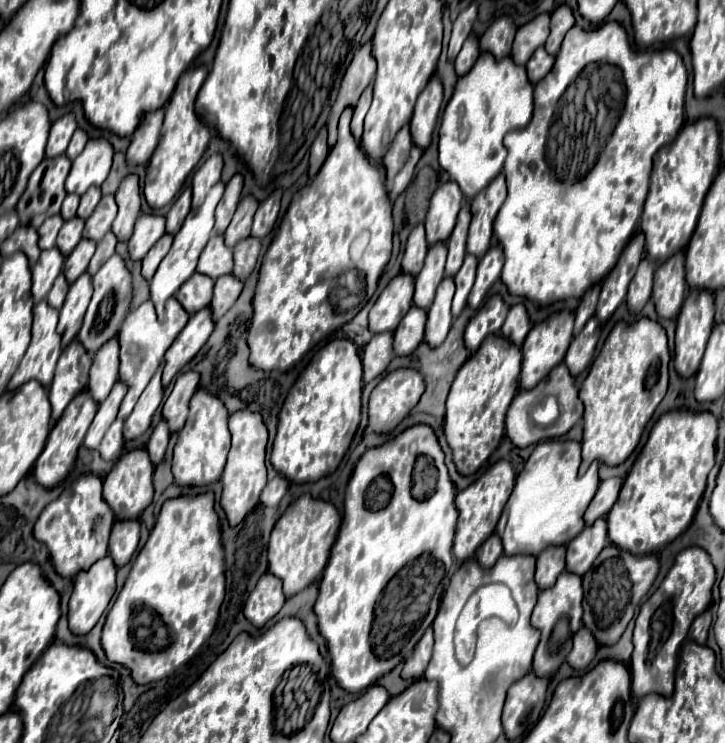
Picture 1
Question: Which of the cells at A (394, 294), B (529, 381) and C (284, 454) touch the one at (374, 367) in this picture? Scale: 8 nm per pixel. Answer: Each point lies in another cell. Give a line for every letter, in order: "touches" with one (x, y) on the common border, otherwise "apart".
A: touches (383, 331)
B: apart
C: touches (361, 366)

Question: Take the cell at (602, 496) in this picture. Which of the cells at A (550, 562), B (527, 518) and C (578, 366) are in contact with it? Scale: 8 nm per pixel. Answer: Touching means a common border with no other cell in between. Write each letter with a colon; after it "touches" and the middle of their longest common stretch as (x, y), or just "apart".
A: apart
B: touches (589, 503)
C: apart

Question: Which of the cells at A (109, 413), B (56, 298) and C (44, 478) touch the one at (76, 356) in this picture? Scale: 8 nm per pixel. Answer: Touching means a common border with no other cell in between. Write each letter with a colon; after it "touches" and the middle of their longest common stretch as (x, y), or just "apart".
A: apart
B: apart
C: touches (69, 403)

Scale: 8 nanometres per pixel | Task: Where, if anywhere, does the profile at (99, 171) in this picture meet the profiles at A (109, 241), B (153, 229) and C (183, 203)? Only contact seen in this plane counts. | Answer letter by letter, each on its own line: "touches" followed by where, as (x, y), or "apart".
A: apart
B: apart
C: apart

